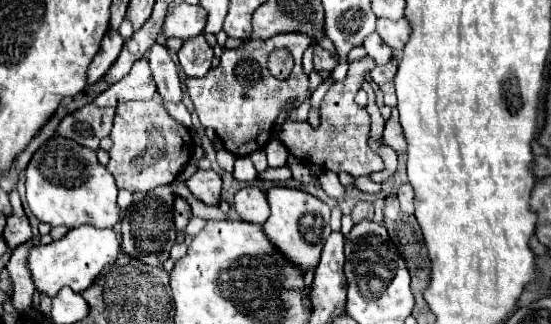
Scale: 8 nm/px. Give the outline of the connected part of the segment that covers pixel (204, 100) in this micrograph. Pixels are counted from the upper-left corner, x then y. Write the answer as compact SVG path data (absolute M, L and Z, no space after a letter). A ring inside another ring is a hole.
M280 33L266 41L248 41L238 49L224 49L220 65L204 79L186 79L188 93L202 125L212 127L232 155L246 157L252 151L262 149L270 141L270 129L274 127L280 107L290 99L304 103L308 95L308 75L302 71L302 55L308 45L310 39L302 33ZM278 47L284 47L294 55L294 71L288 81L274 79L266 67L268 55Z

